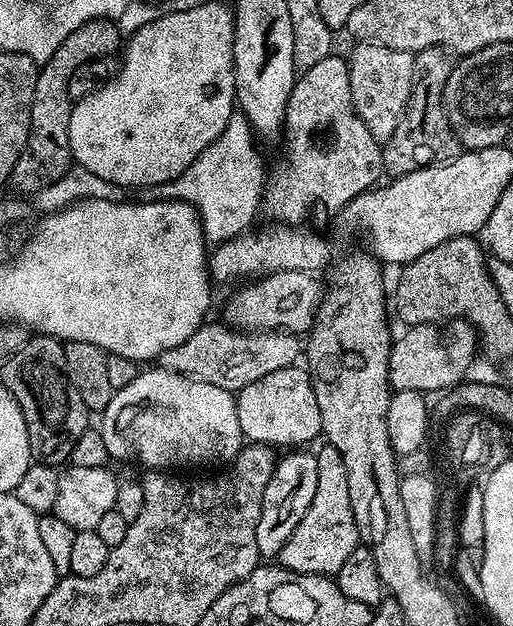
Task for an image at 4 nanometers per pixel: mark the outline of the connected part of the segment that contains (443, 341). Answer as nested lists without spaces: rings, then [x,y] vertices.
[[[455,319],[444,325],[420,323],[414,327],[406,326],[401,336],[392,340],[389,349],[389,385],[394,392],[437,391],[444,392],[456,387],[466,378],[473,354],[478,354],[479,340],[472,323]]]

